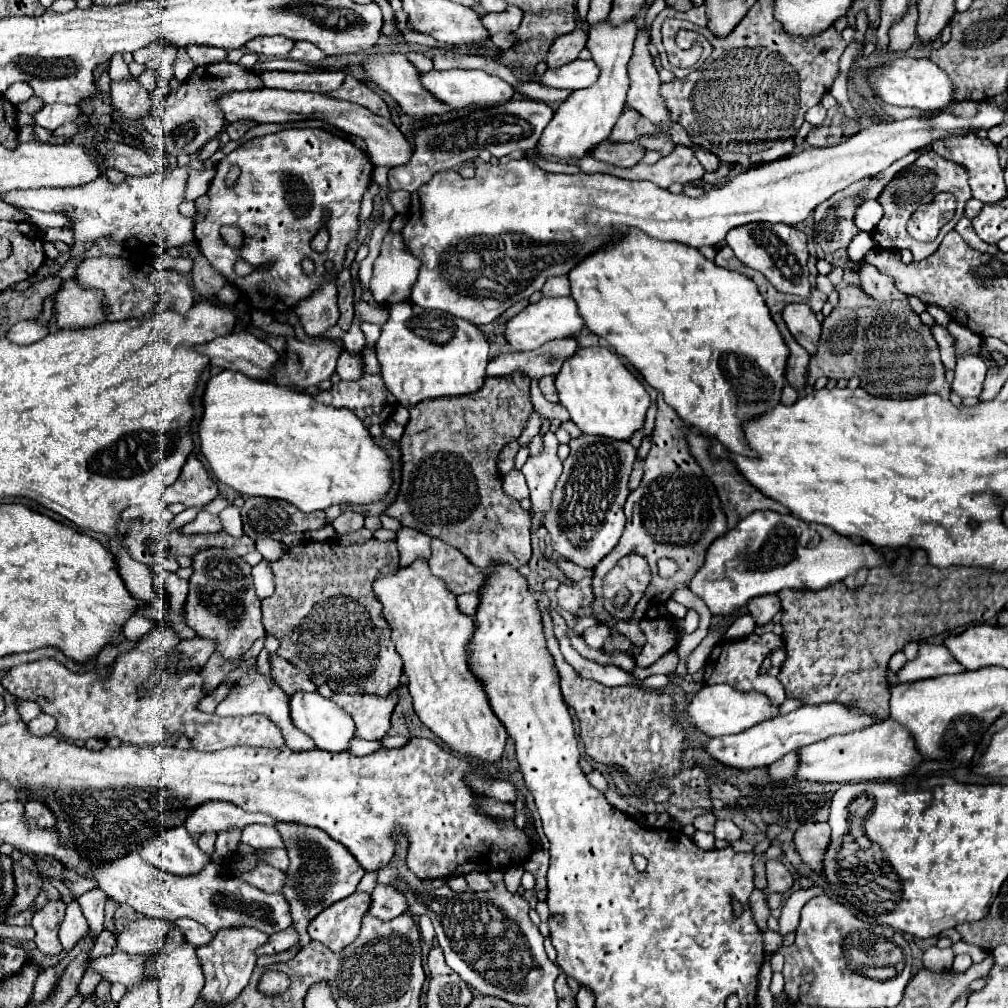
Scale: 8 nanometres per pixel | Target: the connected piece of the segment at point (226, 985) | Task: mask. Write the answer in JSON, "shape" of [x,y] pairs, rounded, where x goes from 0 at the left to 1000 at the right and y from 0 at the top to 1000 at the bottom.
{"shape":[[[228,921],[216,925],[208,937],[194,940],[194,948],[202,964],[202,980],[198,982],[198,992],[206,998],[224,998],[232,994],[246,976],[254,958],[252,940],[260,938],[264,933],[264,927],[252,925],[250,921]]]}

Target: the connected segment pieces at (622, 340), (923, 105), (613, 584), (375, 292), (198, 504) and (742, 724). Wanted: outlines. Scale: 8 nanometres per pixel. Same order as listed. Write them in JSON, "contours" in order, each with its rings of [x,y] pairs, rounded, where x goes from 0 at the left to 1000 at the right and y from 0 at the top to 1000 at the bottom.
{"contours":[[[[625,230],[625,234],[621,234],[621,236],[623,236],[621,240],[611,242],[609,246],[599,246],[597,250],[591,250],[589,254],[583,254],[581,258],[577,258],[577,262],[573,262],[573,266],[569,266],[569,270],[563,272],[565,284],[567,284],[567,296],[573,302],[573,312],[577,313],[579,323],[583,327],[587,327],[589,331],[597,333],[599,337],[603,337],[605,343],[615,353],[619,353],[637,371],[637,375],[647,385],[657,389],[659,399],[673,409],[675,417],[679,417],[687,425],[692,425],[696,433],[710,435],[722,448],[736,450],[736,452],[742,452],[742,454],[750,454],[750,448],[742,442],[742,438],[738,435],[736,421],[740,417],[746,417],[746,415],[752,415],[752,413],[764,409],[768,403],[774,401],[776,385],[780,381],[780,375],[778,375],[780,357],[784,353],[784,347],[782,347],[770,319],[766,317],[764,308],[762,308],[758,296],[754,294],[750,282],[744,276],[740,276],[738,272],[724,270],[720,266],[710,264],[708,260],[700,258],[690,246],[685,246],[685,244],[679,244],[679,242],[673,242],[673,240],[655,240],[655,238],[649,238],[649,236],[641,234],[639,230]]],[[[889,58],[887,63],[875,65],[865,71],[863,83],[867,91],[879,101],[887,105],[901,105],[913,111],[929,111],[944,105],[946,99],[946,83],[938,75],[935,67],[931,67],[925,60],[907,60],[907,58]]],[[[631,550],[619,552],[597,575],[597,583],[601,583],[601,587],[597,587],[599,589],[599,603],[603,603],[603,599],[607,597],[609,589],[613,585],[623,583],[627,587],[627,593],[619,603],[619,607],[623,607],[623,611],[615,613],[617,617],[623,617],[627,613],[627,609],[629,609],[631,599],[639,591],[645,576],[645,563],[637,552],[631,552]]],[[[385,230],[377,244],[377,254],[371,260],[371,270],[367,278],[367,290],[375,302],[395,302],[403,300],[407,296],[409,284],[415,276],[419,260],[407,250],[407,246],[401,242],[401,236],[397,230]]],[[[188,452],[187,458],[181,464],[179,474],[175,476],[173,482],[165,484],[163,488],[163,498],[179,498],[183,502],[192,502],[192,504],[202,504],[216,492],[216,482],[214,478],[206,472],[204,464],[194,452]]],[[[710,679],[710,681],[698,681],[694,688],[690,688],[690,692],[685,694],[685,698],[681,700],[681,708],[692,724],[702,728],[704,732],[710,732],[718,728],[732,728],[754,716],[766,714],[772,710],[772,702],[774,700],[768,698],[756,687],[736,687],[722,679]]]]}

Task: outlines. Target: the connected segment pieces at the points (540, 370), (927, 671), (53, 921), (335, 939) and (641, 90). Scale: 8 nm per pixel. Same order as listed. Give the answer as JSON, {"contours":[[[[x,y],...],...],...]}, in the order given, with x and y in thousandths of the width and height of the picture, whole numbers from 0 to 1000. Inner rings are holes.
{"contours":[[[[571,335],[546,337],[528,349],[502,349],[484,361],[484,373],[502,373],[506,369],[522,369],[528,377],[550,373],[558,361],[573,349],[575,341]]],[[[913,637],[911,653],[901,657],[891,667],[891,677],[909,677],[917,673],[929,673],[935,669],[952,669],[952,667],[958,667],[958,663],[950,659],[950,655],[942,649],[938,641]]],[[[50,893],[32,911],[32,919],[36,923],[34,935],[42,946],[52,950],[56,950],[62,944],[58,923],[63,913],[63,903],[65,903],[65,897],[62,897],[60,893]]],[[[351,885],[351,889],[329,897],[308,915],[308,931],[323,937],[329,944],[343,940],[343,937],[355,929],[359,911],[365,907],[367,897],[369,891],[363,885]]],[[[635,30],[629,44],[629,56],[625,60],[625,89],[621,103],[649,123],[665,119],[661,115],[661,105],[657,105],[653,99],[653,83],[655,77],[643,52],[643,36],[639,30]]]]}

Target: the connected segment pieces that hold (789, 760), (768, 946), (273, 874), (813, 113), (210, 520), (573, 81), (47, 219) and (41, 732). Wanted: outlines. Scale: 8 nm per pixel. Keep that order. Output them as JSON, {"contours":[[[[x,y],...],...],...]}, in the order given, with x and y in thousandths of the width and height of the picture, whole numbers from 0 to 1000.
{"contours":[[[[786,746],[786,748],[780,748],[778,752],[774,752],[772,756],[768,756],[762,766],[764,766],[764,772],[784,772],[790,768],[790,762],[792,762],[792,756],[794,756],[794,748],[792,746]]],[[[760,923],[758,925],[758,942],[760,944],[770,944],[776,940],[776,929],[772,925],[766,925],[766,923]]],[[[260,853],[256,857],[256,861],[252,865],[240,867],[238,871],[242,871],[246,877],[252,877],[254,881],[260,881],[262,885],[278,885],[280,883],[280,873],[282,873],[282,865],[264,859]]],[[[813,103],[800,111],[800,121],[804,121],[806,125],[813,125],[813,123],[817,123],[817,119],[819,119],[819,109]]],[[[196,508],[194,516],[188,518],[188,520],[185,520],[181,524],[181,528],[188,528],[188,530],[194,530],[194,528],[220,528],[220,518],[212,510]]],[[[569,60],[562,63],[562,67],[552,67],[550,71],[542,69],[536,81],[550,87],[575,89],[575,87],[587,85],[593,79],[593,75],[595,75],[595,69],[589,63],[589,60]]],[[[20,206],[20,210],[24,210],[30,216],[30,222],[34,222],[38,228],[46,228],[46,226],[60,226],[65,224],[67,218],[65,214],[58,214],[58,212],[44,212],[38,208],[24,208]]],[[[38,708],[34,714],[30,714],[28,718],[28,724],[30,724],[30,728],[34,728],[34,730],[46,730],[46,728],[52,728],[54,726],[54,722],[56,722],[56,716],[54,716],[54,712],[50,710],[44,710],[44,708]]]]}

